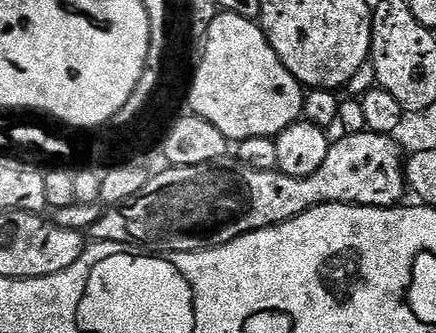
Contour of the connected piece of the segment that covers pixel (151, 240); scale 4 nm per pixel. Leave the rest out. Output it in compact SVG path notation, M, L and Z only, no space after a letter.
M367 130L359 131L352 132L349 136L342 137L341 140L333 139L328 145L328 153L326 154L325 160L322 161L322 166L318 166L318 170L314 170L314 174L310 174L306 178L294 178L290 174L282 174L279 170L274 172L270 170L250 170L250 166L242 166L234 158L215 160L202 166L182 166L181 168L165 167L165 172L160 172L157 176L156 173L149 175L146 186L142 186L140 193L133 200L129 200L123 207L105 207L104 213L98 218L98 222L94 222L91 226L91 239L101 244L139 246L141 249L157 254L167 254L169 252L204 252L208 248L217 248L226 242L234 242L234 238L238 238L239 236L245 236L263 228L273 228L274 225L292 220L298 214L302 214L311 208L316 208L320 204L361 204L362 206L370 206L371 208L395 208L403 201L400 199L403 198L404 192L406 196L406 181L404 178L405 153L400 153L400 148L395 144L395 139L392 136L383 136L377 132L369 132Z

